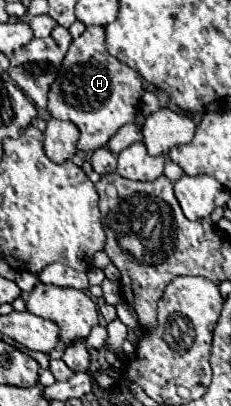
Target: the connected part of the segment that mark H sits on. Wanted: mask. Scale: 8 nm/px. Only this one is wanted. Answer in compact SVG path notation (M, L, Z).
M86 27L86 31L70 43L60 73L50 85L48 113L54 119L72 121L80 129L80 151L96 151L104 147L122 125L134 121L142 95L144 85L140 75L106 51L104 27Z

